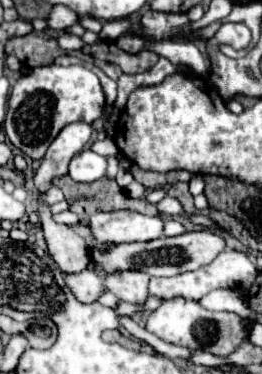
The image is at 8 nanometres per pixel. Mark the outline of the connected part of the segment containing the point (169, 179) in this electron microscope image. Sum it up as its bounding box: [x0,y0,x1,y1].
[129,167,175,189]

